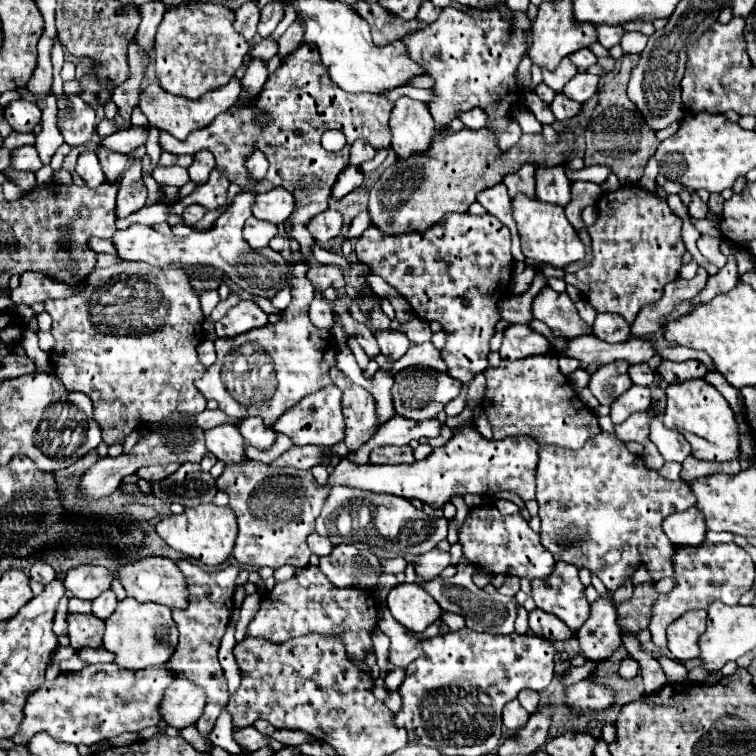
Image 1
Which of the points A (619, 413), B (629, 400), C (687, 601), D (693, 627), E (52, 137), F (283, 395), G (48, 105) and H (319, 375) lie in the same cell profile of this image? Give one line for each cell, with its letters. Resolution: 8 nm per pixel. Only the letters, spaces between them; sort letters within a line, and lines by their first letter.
A B
C
D
E G
F H

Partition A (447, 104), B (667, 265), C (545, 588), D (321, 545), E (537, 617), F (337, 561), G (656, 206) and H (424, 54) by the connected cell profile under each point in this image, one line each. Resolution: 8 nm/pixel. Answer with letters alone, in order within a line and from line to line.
A H
B G
C
D
E
F

